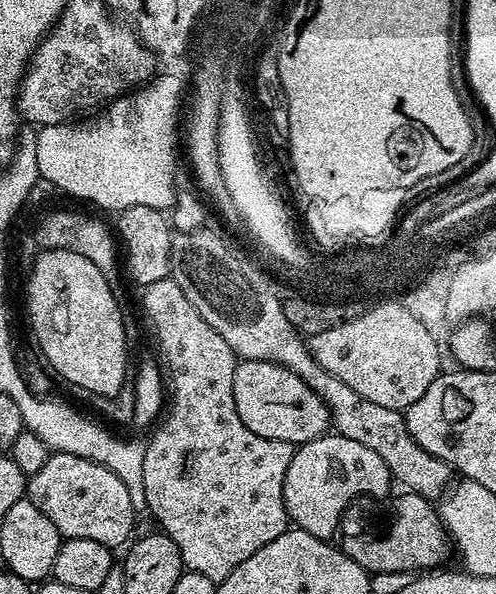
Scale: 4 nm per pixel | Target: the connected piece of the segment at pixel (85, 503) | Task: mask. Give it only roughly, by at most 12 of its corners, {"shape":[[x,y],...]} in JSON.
{"shape":[[50,453],[27,497],[62,539],[124,547],[135,511],[123,480]]}

